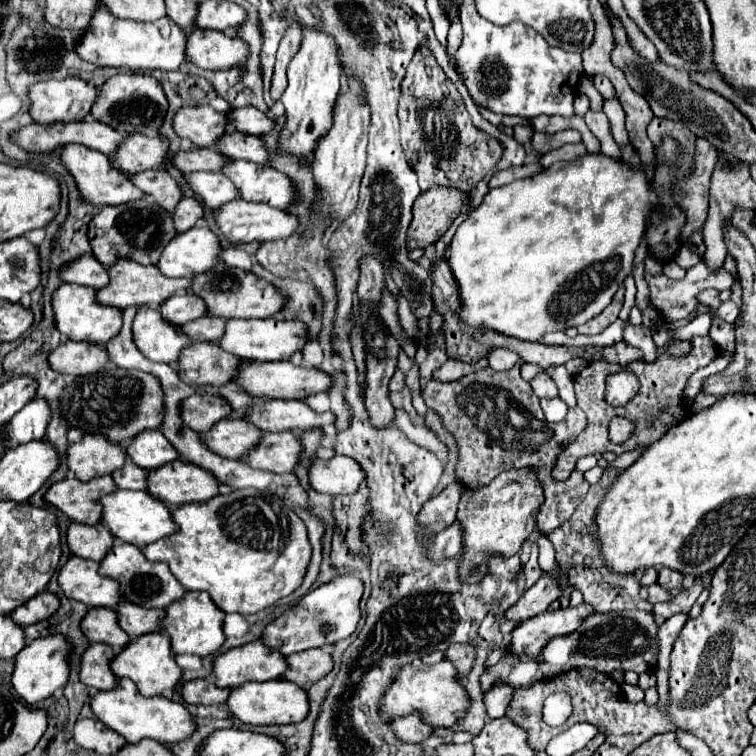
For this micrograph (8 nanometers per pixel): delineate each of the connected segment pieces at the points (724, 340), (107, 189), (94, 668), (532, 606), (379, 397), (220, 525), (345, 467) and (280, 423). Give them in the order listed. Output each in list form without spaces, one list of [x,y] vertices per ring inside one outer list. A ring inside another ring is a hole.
[[[714,318],[708,334],[718,344],[720,352],[726,352],[726,354],[734,352],[734,324],[728,324],[720,318]]]
[[[64,144],[60,146],[60,158],[62,158],[64,168],[74,176],[80,196],[88,200],[88,204],[116,206],[116,204],[124,204],[124,202],[144,196],[140,194],[140,190],[136,190],[136,186],[132,186],[132,182],[128,182],[126,174],[112,170],[112,166],[108,166],[108,158],[96,150],[88,150],[86,146],[80,146],[80,144]]]
[[[90,644],[80,658],[80,682],[96,690],[108,690],[116,684],[116,676],[110,670],[110,660],[116,656],[108,644]]]
[[[540,576],[540,580],[524,592],[524,596],[510,606],[504,612],[504,620],[514,620],[514,622],[522,622],[528,620],[544,610],[548,610],[548,606],[558,600],[560,594],[560,586],[556,586],[556,582],[552,582],[552,578],[544,578]]]
[[[388,334],[388,362],[376,362],[372,354],[366,354],[366,410],[374,428],[386,428],[394,420],[394,406],[388,400],[388,382],[396,370],[398,342]]]
[[[234,490],[206,502],[176,508],[172,520],[178,530],[142,548],[148,560],[168,562],[184,590],[204,590],[222,612],[256,614],[292,594],[306,574],[310,546],[304,522],[274,494]],[[284,518],[288,528],[284,530]]]
[[[316,456],[308,466],[308,480],[316,492],[330,496],[350,494],[364,482],[364,470],[348,456],[332,456],[328,460]]]
[[[268,400],[252,404],[246,418],[262,432],[296,432],[334,424],[332,412],[316,414],[302,400]]]

